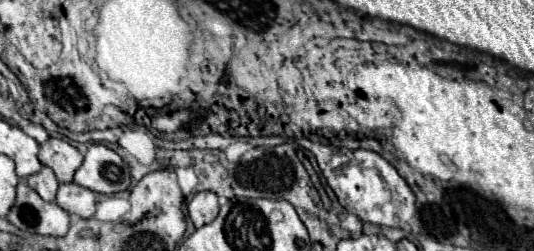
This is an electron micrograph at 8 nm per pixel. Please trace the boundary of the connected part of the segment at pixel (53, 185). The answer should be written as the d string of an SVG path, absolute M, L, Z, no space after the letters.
M42 167L40 173L34 173L26 179L28 187L34 189L44 201L56 201L56 191L58 191L58 179L50 167Z

